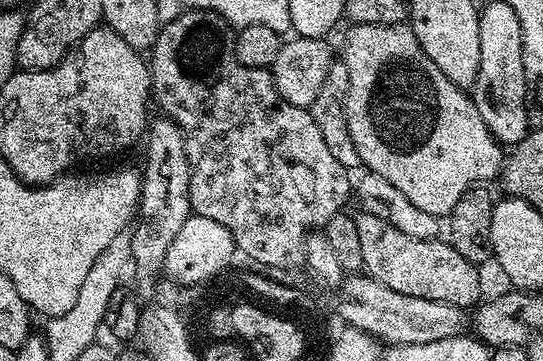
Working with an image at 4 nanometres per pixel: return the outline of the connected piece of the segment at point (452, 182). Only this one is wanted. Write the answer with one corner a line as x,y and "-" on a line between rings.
406,23
351,24
348,29
347,41
343,44
341,63
349,70
346,103
347,125
349,126
349,134
353,138
353,146
357,146
360,165
366,171
381,174
381,178
385,178
385,182
397,186
397,190
401,190
401,194
405,194
405,198
409,198
409,202
413,202
413,206
425,210
425,214
433,214
440,218
450,217
453,206
457,206
457,198
461,198
461,194
465,190
476,187
480,182
487,182
483,180
491,180
494,176
496,179
502,173
505,159
504,145
492,136
491,131
485,126
485,122
481,122
481,114
477,114
474,99
464,89
458,88
453,82
449,82
449,78
445,78
445,74
441,74
441,70
437,70
437,66
433,66
431,59
421,50
413,30

